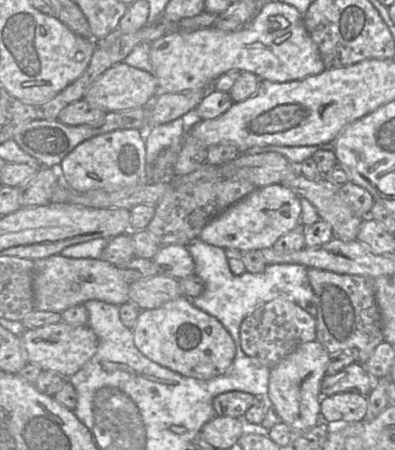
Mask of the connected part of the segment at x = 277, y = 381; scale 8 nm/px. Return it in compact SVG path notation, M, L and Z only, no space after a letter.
M314 340L299 345L270 370L266 399L280 421L287 424L294 434L324 421L321 414L321 383L326 376L330 358L327 349L318 340Z

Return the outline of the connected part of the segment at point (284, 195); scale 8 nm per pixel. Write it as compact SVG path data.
M283 184L256 188L253 192L213 218L201 231L199 239L223 249L239 251L270 248L300 223L300 197Z

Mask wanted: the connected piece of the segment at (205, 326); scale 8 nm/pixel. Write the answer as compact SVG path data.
M184 296L154 309L141 310L131 330L135 346L148 359L182 376L198 380L210 380L224 374L236 354L234 340L224 326L215 317L196 308Z

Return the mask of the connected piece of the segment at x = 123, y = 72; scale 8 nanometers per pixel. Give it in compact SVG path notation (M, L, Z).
M120 62L102 73L87 89L84 99L106 113L147 107L159 93L158 81L153 72L144 71Z

